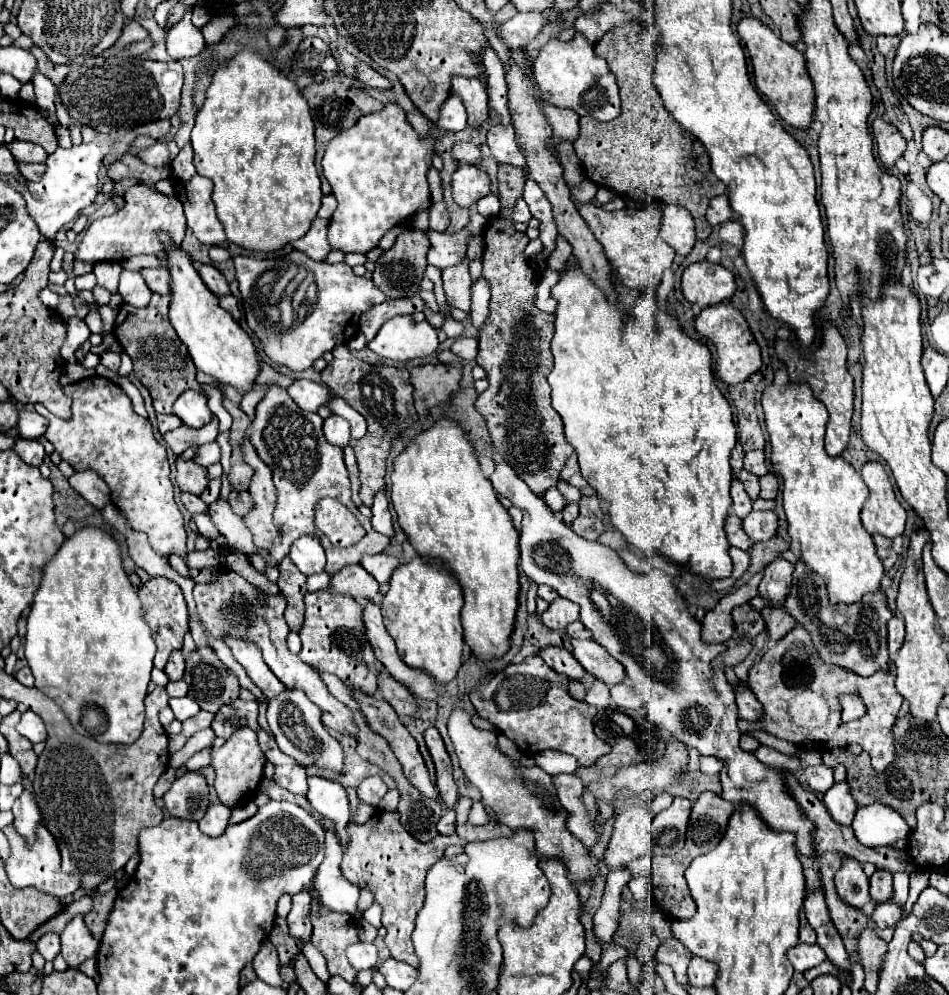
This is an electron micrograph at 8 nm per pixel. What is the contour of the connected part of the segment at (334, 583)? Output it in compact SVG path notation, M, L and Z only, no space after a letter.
M361 564L345 566L337 574L333 574L331 582L329 582L329 590L333 594L351 596L359 604L367 604L367 602L377 604L377 602L381 602L379 584L375 582L375 578Z

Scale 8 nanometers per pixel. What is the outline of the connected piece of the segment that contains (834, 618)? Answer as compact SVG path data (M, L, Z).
M797 562L793 572L791 594L785 600L783 608L787 614L795 618L799 626L803 626L817 648L817 654L827 664L841 666L849 672L871 676L879 670L889 672L889 652L887 652L887 622L893 616L887 608L885 594L865 594L857 604L831 604L827 600L827 588L823 586L823 578L807 570L805 564Z

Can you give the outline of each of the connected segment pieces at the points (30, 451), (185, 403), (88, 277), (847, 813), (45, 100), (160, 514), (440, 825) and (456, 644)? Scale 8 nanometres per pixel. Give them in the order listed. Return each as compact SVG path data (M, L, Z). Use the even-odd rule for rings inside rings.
M17 438L15 440L15 446L13 450L31 466L41 466L43 458L45 458L45 452L43 452L43 444L39 440L23 440L23 438Z
M185 390L173 404L173 414L183 420L189 428L203 428L213 420L213 414L207 406L207 398L197 390Z
M93 272L75 278L75 288L77 288L77 290L93 290L95 284L97 284L97 278L95 278Z
M843 780L843 782L835 782L831 786L831 790L825 792L825 798L823 798L829 814L833 816L835 822L839 824L851 824L853 816L855 816L855 810L857 810L857 804L855 800L851 798L851 792L849 792L849 784Z
M35 72L31 78L31 84L35 86L35 96L37 96L37 108L39 112L55 126L57 124L57 116L55 116L55 92L57 88L53 86L53 82L43 74L43 72Z
M93 376L63 388L71 396L71 418L63 420L51 414L45 406L35 404L35 410L49 420L45 438L55 446L65 462L75 470L95 470L111 488L113 504L127 516L135 530L149 536L153 550L161 556L177 552L185 558L185 524L173 500L173 484L169 480L169 462L165 448L155 440L149 420L133 412L129 396L111 380Z
M445 810L445 814L437 822L437 830L439 830L441 836L455 834L455 812L453 810Z
M419 554L393 572L389 590L383 596L383 622L397 644L401 660L407 666L427 670L439 684L451 682L463 662L461 606L463 588L457 576L441 560Z

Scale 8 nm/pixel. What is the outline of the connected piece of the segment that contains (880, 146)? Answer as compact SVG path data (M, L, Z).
M875 118L871 128L873 128L873 138L877 140L877 152L879 152L881 164L885 168L893 168L897 158L905 152L903 136L899 134L899 130L893 124L889 124L881 118Z

